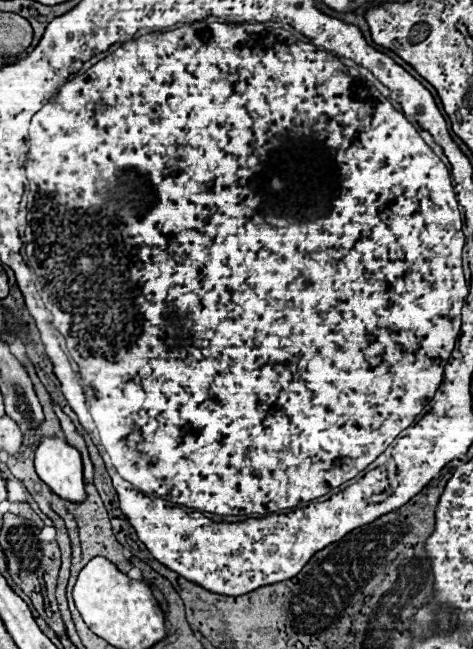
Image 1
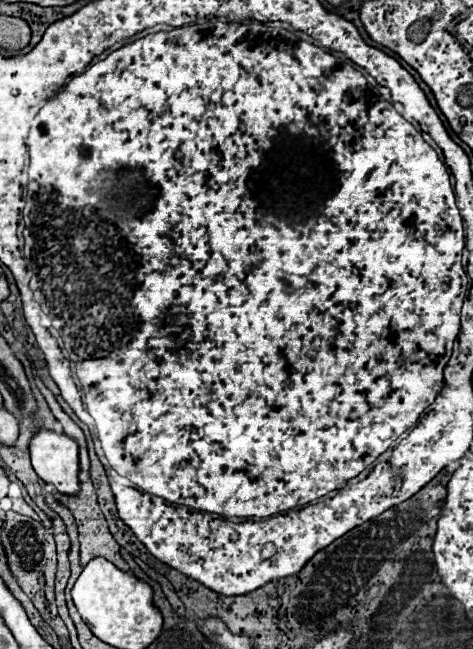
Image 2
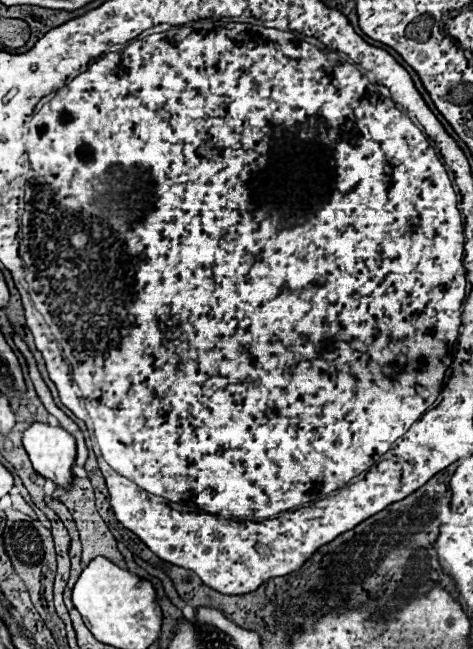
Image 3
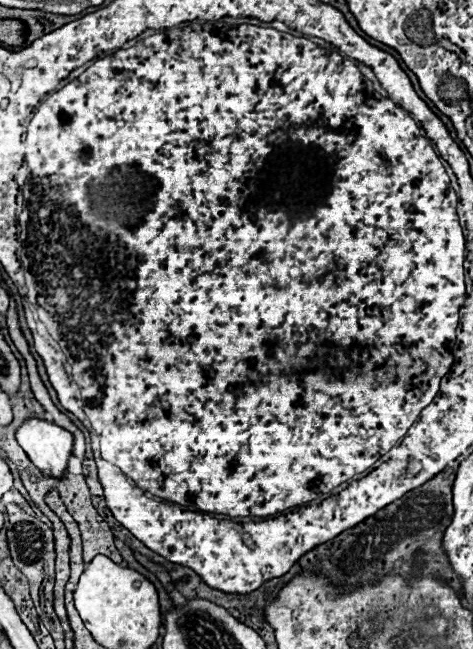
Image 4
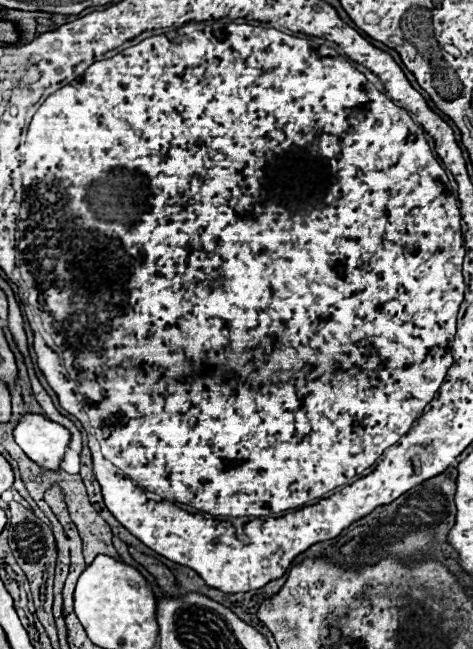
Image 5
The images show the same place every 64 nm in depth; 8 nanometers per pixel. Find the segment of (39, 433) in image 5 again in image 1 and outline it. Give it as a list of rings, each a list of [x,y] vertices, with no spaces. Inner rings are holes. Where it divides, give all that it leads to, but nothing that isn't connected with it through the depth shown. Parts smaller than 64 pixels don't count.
[[[44,438],[36,448],[34,466],[38,476],[60,498],[76,504],[86,500],[80,452],[62,438]]]

